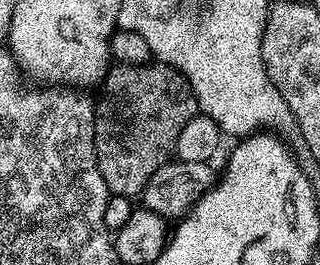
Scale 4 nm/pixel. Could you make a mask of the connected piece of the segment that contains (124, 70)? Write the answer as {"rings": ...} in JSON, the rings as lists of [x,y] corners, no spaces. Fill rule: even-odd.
{"rings":[[[165,64],[111,65],[104,75],[101,90],[102,95],[96,98],[94,107],[94,147],[100,176],[104,176],[104,184],[111,195],[134,200],[141,195],[154,173],[165,162],[171,161],[176,140],[180,140],[180,132],[184,132],[184,124],[199,113],[198,101],[186,77]]]}

